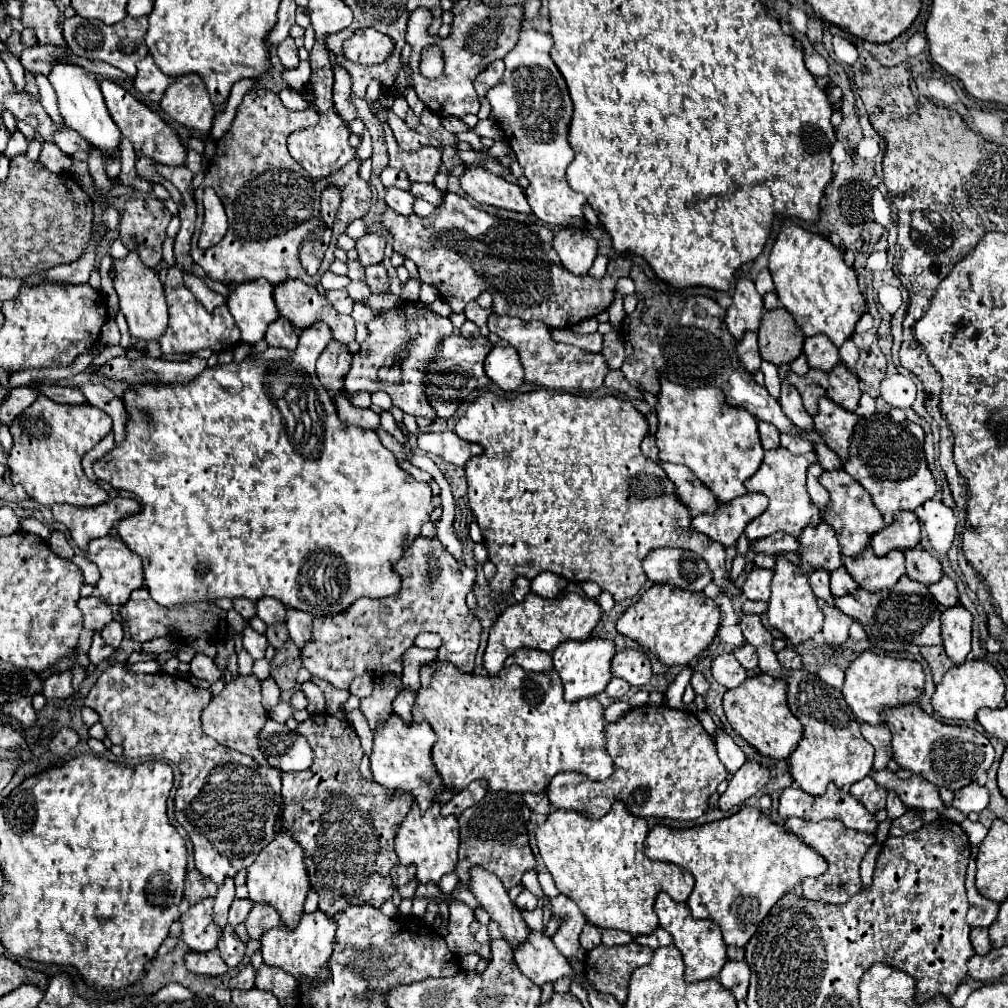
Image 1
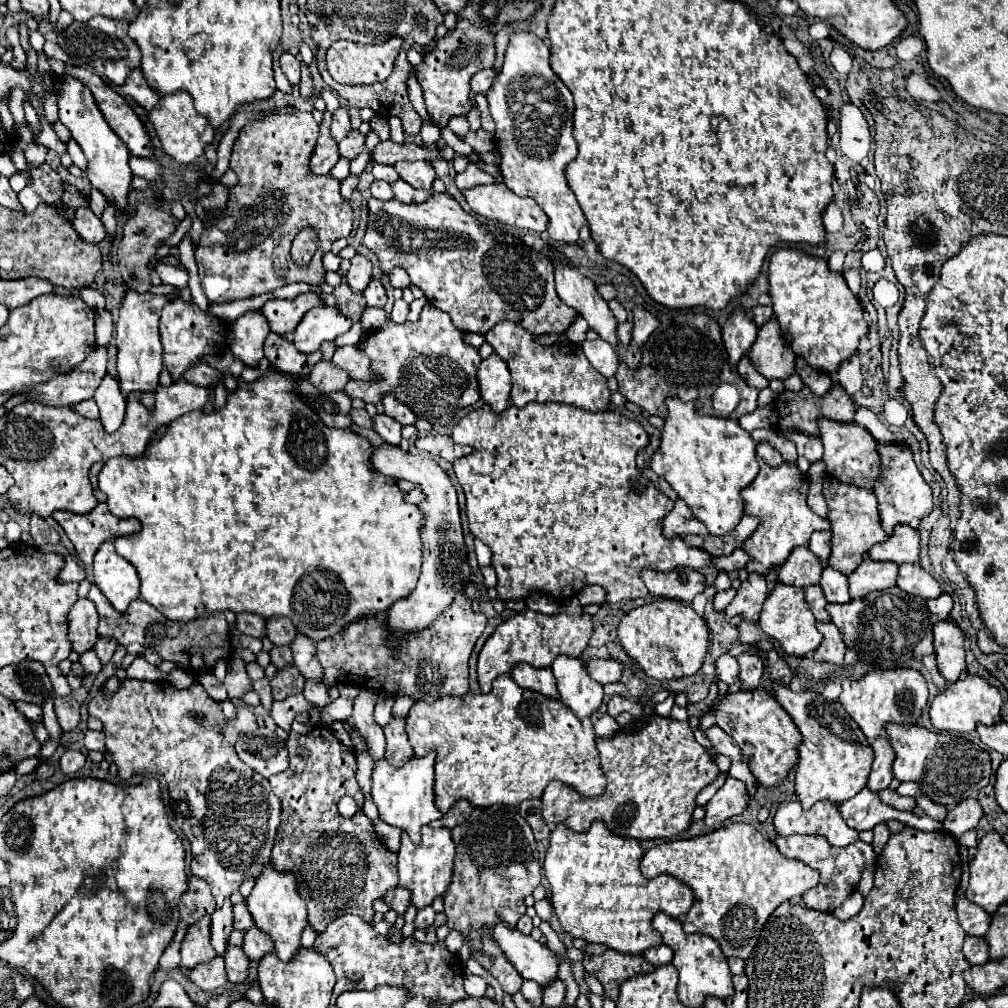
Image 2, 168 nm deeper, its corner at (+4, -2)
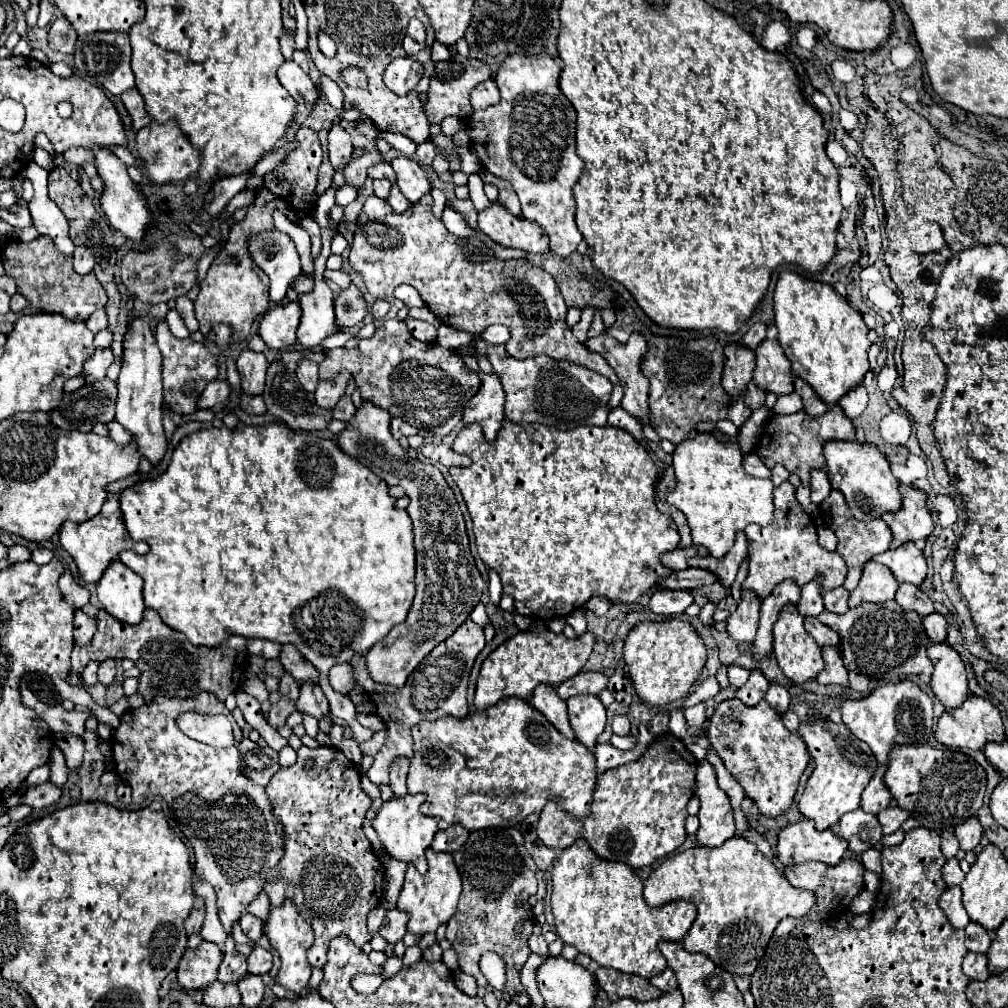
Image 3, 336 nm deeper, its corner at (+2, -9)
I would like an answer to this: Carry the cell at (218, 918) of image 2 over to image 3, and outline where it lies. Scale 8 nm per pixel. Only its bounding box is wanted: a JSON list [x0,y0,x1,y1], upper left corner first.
[218,934,246,982]

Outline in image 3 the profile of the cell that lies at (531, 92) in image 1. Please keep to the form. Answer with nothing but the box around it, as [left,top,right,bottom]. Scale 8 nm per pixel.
[466,52,582,256]

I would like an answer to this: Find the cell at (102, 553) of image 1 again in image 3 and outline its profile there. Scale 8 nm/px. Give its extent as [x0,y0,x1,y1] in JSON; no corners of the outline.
[96,560,144,624]

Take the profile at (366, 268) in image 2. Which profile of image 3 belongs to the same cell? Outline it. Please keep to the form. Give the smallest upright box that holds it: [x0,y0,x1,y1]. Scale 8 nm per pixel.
[334,282,366,330]

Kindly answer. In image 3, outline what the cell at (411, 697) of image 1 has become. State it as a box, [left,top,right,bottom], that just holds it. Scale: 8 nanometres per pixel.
[390,758,410,796]

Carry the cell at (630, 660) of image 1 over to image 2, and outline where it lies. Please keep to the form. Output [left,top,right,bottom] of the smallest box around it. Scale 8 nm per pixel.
[586,657,622,685]

